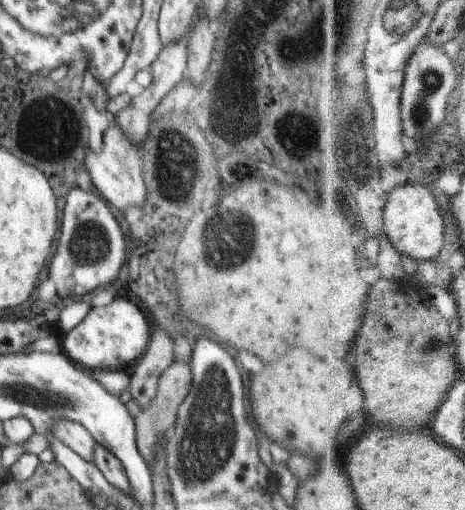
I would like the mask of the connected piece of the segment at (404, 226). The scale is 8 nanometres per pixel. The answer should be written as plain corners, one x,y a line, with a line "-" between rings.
411,183
395,189
387,203
384,231
403,256
422,262
442,260
441,251
447,241
447,221
435,192
429,186

